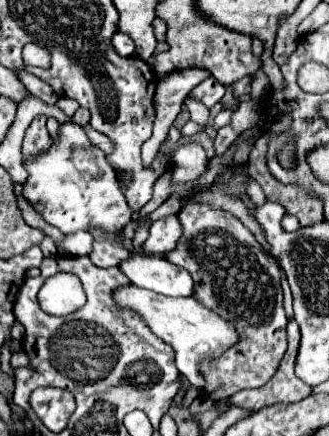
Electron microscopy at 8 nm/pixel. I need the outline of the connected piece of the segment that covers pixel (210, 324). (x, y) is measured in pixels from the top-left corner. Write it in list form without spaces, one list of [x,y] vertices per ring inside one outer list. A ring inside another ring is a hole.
[[[124,285],[122,289],[118,287],[114,289],[112,297],[118,309],[130,309],[132,313],[136,313],[156,337],[160,337],[174,349],[178,371],[198,389],[202,389],[204,385],[198,373],[198,361],[202,361],[204,357],[218,357],[218,353],[230,349],[230,345],[236,343],[234,327],[222,317],[210,313],[210,309],[206,309],[192,297],[166,297],[136,285]]]

